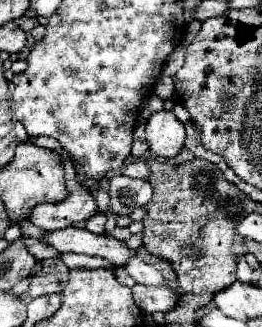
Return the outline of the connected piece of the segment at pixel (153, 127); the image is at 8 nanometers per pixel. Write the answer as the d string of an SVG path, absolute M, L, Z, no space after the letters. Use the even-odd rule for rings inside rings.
M157 111L145 127L149 149L159 157L175 157L185 143L185 127L173 111Z

